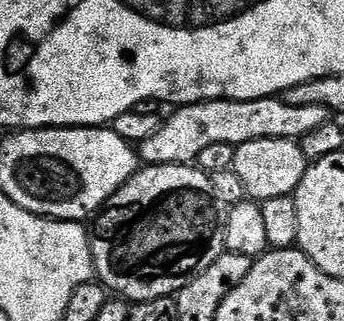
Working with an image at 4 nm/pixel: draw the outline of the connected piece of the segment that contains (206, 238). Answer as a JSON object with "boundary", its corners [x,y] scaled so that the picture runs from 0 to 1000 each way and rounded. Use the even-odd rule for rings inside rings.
{"boundary":[[[433,511],[398,530],[291,651],[265,701],[262,745],[288,882],[375,941],[509,922],[657,779],[645,648],[616,589],[616,555],[584,523],[541,511]]]}

